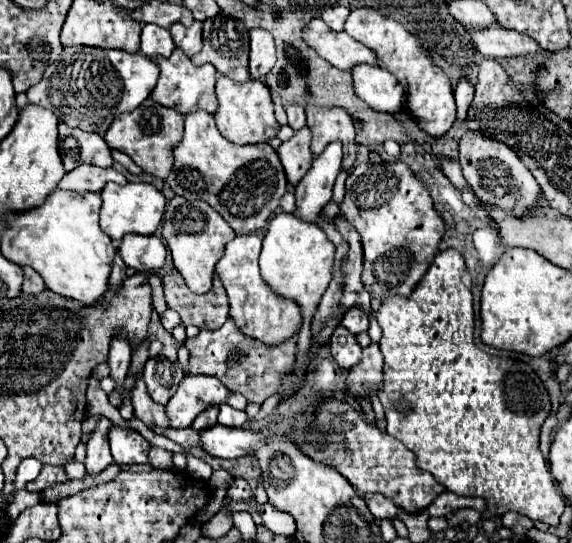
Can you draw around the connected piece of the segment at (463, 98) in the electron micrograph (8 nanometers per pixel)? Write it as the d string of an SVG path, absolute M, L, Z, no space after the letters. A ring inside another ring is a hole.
M463 78L457 88L455 88L455 102L457 102L457 120L455 120L455 126L461 126L467 118L467 110L473 102L473 84Z

